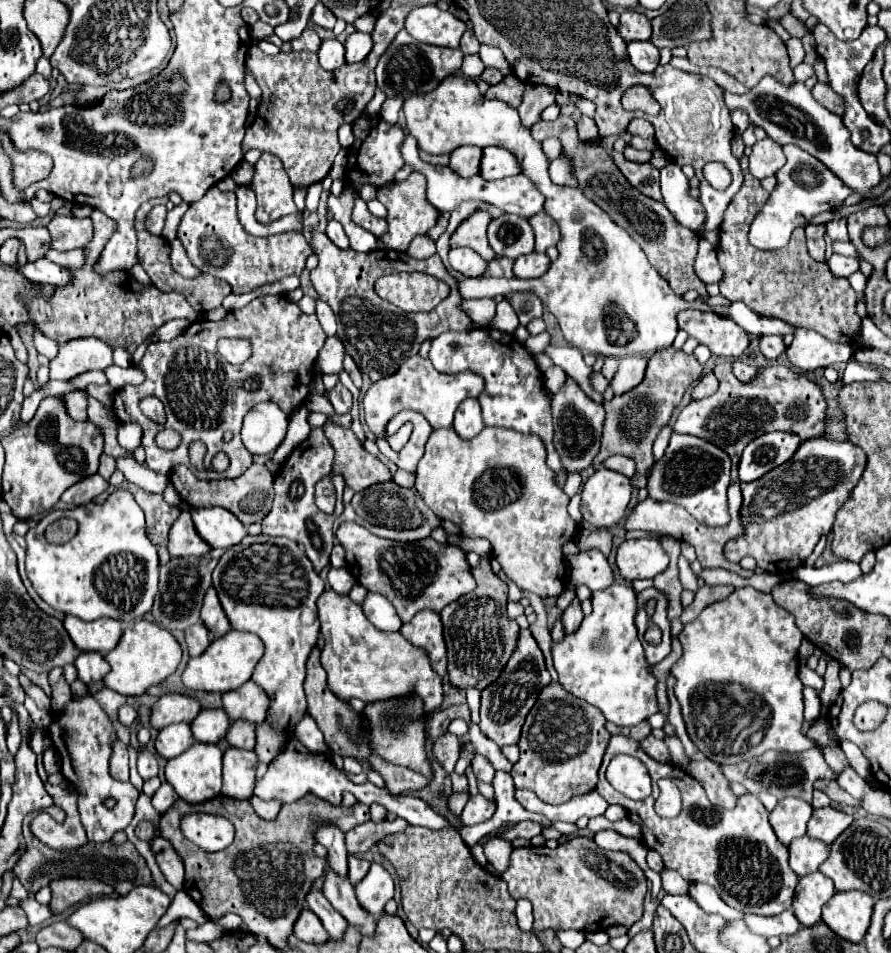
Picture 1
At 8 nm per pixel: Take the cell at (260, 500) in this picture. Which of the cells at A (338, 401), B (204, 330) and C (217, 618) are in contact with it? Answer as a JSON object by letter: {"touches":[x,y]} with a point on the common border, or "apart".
{"A":"apart","B":{"touches":[204,478]},"C":"apart"}

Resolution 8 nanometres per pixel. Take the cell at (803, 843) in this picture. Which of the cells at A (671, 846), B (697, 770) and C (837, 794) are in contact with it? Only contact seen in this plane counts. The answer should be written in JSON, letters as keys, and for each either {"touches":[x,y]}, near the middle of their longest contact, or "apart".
{"A":{"touches":[789,865]},"B":"apart","C":"apart"}

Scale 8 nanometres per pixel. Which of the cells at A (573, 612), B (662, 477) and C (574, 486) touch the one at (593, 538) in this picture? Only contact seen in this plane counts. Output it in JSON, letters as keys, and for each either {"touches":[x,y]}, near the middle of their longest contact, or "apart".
{"A":"apart","B":"apart","C":"apart"}

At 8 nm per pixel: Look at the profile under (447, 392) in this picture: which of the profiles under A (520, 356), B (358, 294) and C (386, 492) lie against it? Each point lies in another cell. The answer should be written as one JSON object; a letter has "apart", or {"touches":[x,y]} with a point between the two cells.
{"A":{"touches":[458,372]},"B":{"touches":[397,369]},"C":"apart"}

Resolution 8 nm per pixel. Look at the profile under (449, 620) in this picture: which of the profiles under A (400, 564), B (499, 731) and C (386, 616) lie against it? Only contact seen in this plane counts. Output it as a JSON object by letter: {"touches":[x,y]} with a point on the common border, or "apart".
{"A":{"touches":[463,595]},"B":{"touches":[506,662]},"C":"apart"}

